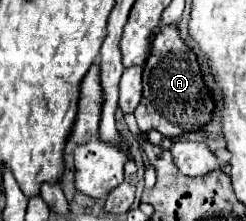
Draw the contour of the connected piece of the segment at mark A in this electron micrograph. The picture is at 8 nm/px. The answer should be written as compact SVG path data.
M177 25L161 27L159 35L153 41L153 51L143 69L143 97L135 111L139 129L143 133L157 129L165 137L179 137L183 133L199 131L205 127L215 111L211 91L207 89L201 67L197 63L195 51L181 39Z

